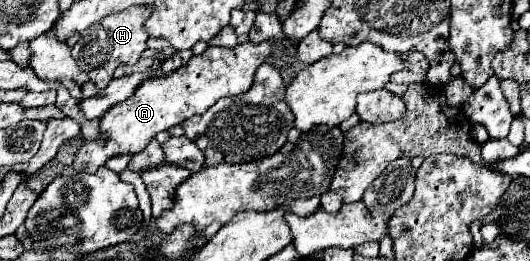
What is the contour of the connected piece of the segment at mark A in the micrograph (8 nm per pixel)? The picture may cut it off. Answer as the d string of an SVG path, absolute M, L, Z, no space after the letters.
M245 42L237 44L235 48L209 46L201 56L191 56L191 60L183 64L179 70L145 80L145 84L139 86L125 102L111 106L101 116L99 138L95 140L81 138L83 148L75 152L73 164L63 166L59 162L51 162L37 174L23 176L21 184L27 184L33 192L41 194L55 176L73 176L75 172L83 170L97 172L97 168L103 166L113 156L141 152L155 138L157 132L169 130L171 126L177 126L195 114L207 112L223 96L235 96L247 92L247 88L251 88L253 84L255 70L271 54L271 46L273 42L259 42L259 44Z

